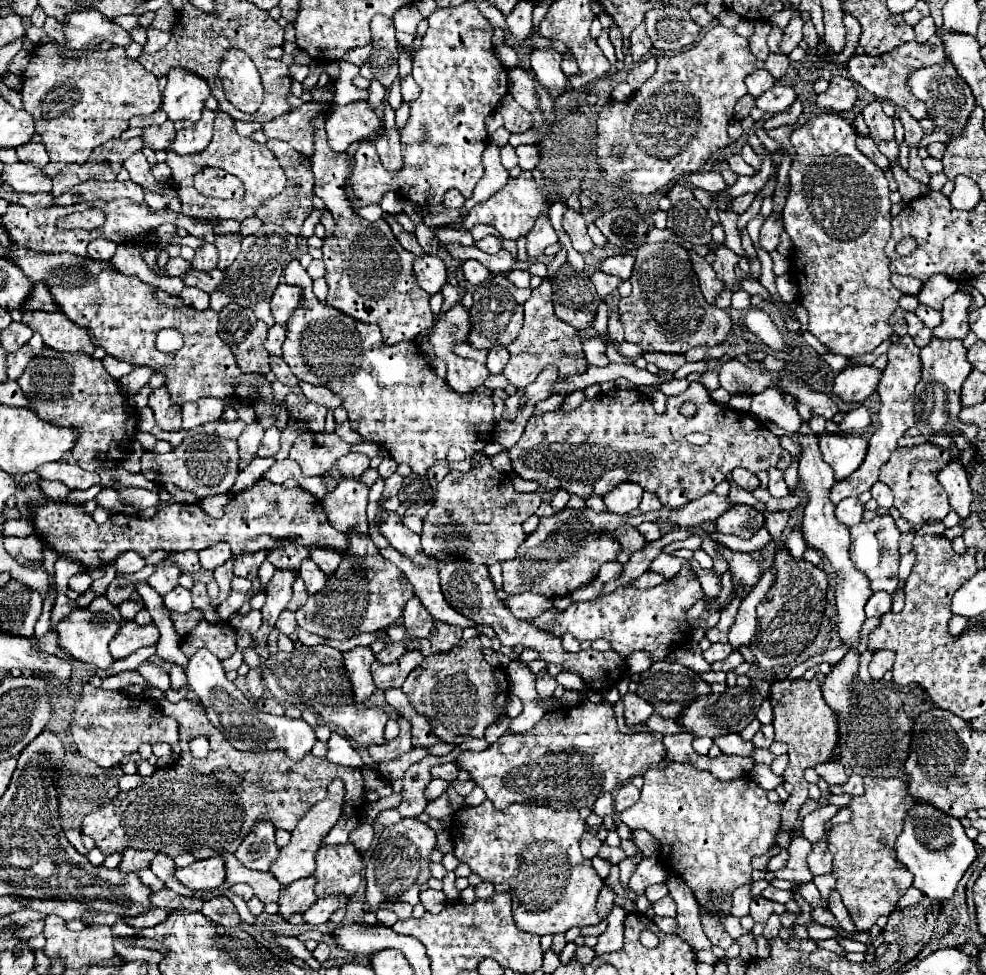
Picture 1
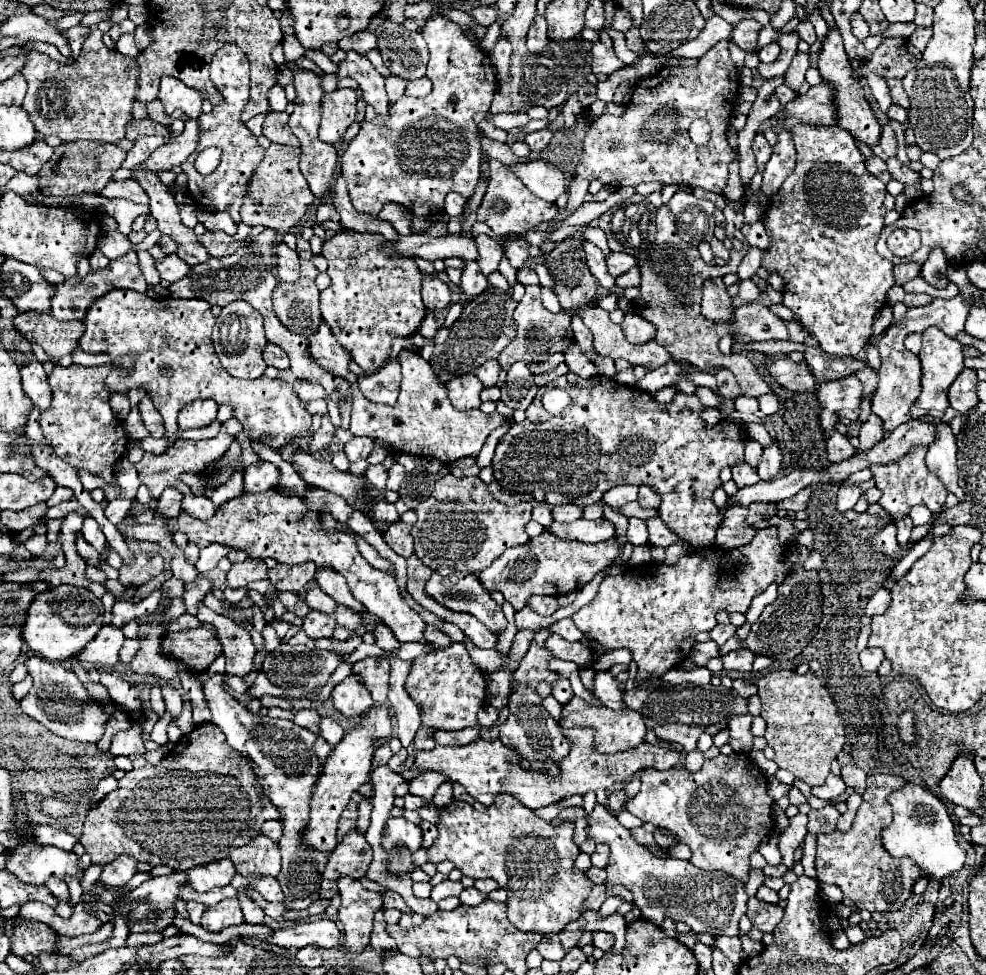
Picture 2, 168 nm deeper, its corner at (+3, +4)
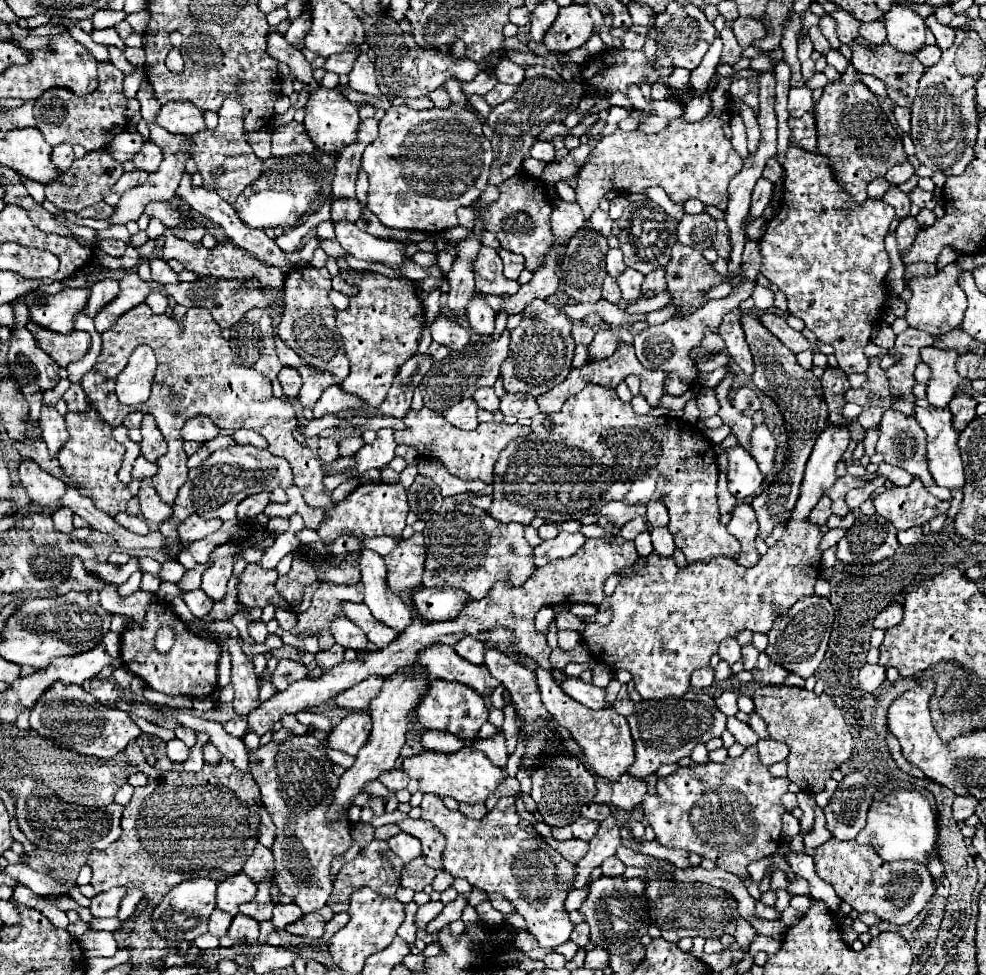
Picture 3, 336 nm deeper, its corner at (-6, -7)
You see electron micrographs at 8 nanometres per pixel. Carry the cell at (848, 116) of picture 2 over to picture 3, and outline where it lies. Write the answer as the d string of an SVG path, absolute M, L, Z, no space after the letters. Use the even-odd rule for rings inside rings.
M851 62L837 82L825 86L821 100L815 104L815 120L819 130L819 152L831 158L839 182L847 184L855 202L867 200L867 184L873 178L885 176L895 162L907 158L901 138L881 110L877 96L859 80L859 72Z

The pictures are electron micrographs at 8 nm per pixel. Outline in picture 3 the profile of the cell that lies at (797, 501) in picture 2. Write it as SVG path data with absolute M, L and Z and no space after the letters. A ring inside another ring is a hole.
M821 496L819 502L815 504L815 508L809 514L809 522L823 526L829 520L829 516L831 516L831 500L827 496Z

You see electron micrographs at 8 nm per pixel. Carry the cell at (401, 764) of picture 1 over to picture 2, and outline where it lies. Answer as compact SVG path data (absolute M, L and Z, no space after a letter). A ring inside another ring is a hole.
M422 725L418 731L416 731L416 737L414 737L412 745L408 747L408 759L406 759L404 767L412 767L416 751L420 751L420 749L434 749L434 747L436 747L436 741L434 741L432 733L434 733L434 729L424 727L424 725Z

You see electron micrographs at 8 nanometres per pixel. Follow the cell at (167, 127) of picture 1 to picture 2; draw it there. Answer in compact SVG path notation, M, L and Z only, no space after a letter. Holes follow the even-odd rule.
M152 135L140 137L140 139L134 143L134 147L128 151L122 167L124 167L124 169L134 169L136 165L144 163L144 161L150 157L150 153L156 151L156 149L158 149L160 145L164 145L164 143L168 143L168 137L152 137Z

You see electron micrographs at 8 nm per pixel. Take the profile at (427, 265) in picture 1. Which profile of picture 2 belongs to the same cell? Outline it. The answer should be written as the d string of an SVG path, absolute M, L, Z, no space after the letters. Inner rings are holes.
M424 277L424 283L422 283L422 301L424 301L424 307L430 311L430 313L436 313L436 311L444 311L450 307L450 289L444 281L440 281L438 277Z

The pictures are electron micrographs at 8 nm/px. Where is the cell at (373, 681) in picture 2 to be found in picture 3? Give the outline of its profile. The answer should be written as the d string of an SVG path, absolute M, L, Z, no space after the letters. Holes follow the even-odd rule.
M375 676L375 678L367 678L363 682L359 682L357 686L353 686L351 690L345 690L343 694L339 694L339 698L333 698L333 702L339 708L355 708L355 710L369 710L371 700L379 694L379 690L383 688L383 676Z

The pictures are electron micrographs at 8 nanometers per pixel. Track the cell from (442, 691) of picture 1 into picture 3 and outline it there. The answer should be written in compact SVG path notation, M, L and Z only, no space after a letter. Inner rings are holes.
M435 678L429 682L429 688L427 688L423 700L419 702L417 720L427 730L445 730L445 732L455 734L461 740L473 740L477 736L479 728L489 720L489 712L485 708L481 694L477 694L477 690L473 690L471 686Z

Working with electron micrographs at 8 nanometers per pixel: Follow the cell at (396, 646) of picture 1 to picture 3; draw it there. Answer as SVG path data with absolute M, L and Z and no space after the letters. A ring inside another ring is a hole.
M465 636L465 638L461 638L453 648L455 648L455 652L457 652L461 658L469 660L471 664L483 664L485 644L483 644L481 640L477 640L477 638L473 638L473 636Z

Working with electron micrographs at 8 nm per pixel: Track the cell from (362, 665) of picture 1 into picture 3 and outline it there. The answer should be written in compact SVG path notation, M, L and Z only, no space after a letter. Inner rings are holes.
M351 712L333 728L327 742L337 750L355 756L363 746L363 740L367 740L369 732L371 732L371 716L367 712Z

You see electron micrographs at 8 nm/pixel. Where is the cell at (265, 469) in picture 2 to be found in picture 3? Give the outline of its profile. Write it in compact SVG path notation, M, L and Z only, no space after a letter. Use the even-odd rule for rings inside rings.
M261 492L255 496L247 496L239 506L237 506L237 516L239 520L253 520L263 512L263 508L269 504L269 492Z

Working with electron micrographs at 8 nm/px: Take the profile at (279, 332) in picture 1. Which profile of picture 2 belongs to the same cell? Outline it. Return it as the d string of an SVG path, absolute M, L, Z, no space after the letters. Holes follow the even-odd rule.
M268 343L266 349L264 349L264 361L270 365L270 367L276 367L280 371L286 371L290 369L290 361L286 359L286 353L274 345L274 343Z

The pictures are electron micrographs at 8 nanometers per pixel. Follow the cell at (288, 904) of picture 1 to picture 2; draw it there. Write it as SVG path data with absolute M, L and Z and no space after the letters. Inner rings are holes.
M220 675L200 677L200 679L204 683L204 695L212 711L212 723L224 731L230 747L252 763L252 769L258 775L266 797L280 811L282 839L278 841L278 847L282 851L282 869L276 879L286 895L284 907L306 909L316 899L320 899L322 871L328 861L324 853L314 851L302 841L302 831L310 821L310 795L320 775L320 761L314 753L316 733L286 719L270 719L270 717L262 719L260 715L250 713L226 691L224 677Z

